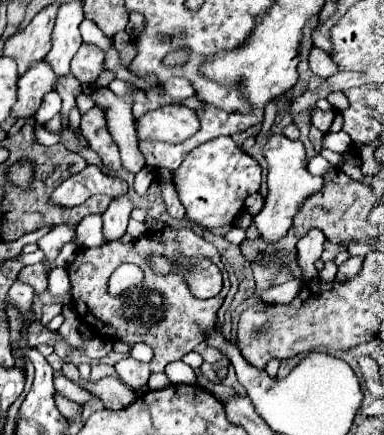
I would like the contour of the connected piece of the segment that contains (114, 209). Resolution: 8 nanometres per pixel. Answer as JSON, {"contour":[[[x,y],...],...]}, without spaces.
{"contour":[[[123,194],[123,196],[111,200],[109,208],[103,212],[103,234],[109,242],[117,240],[125,234],[133,208],[135,208],[135,204],[129,194]]]}

